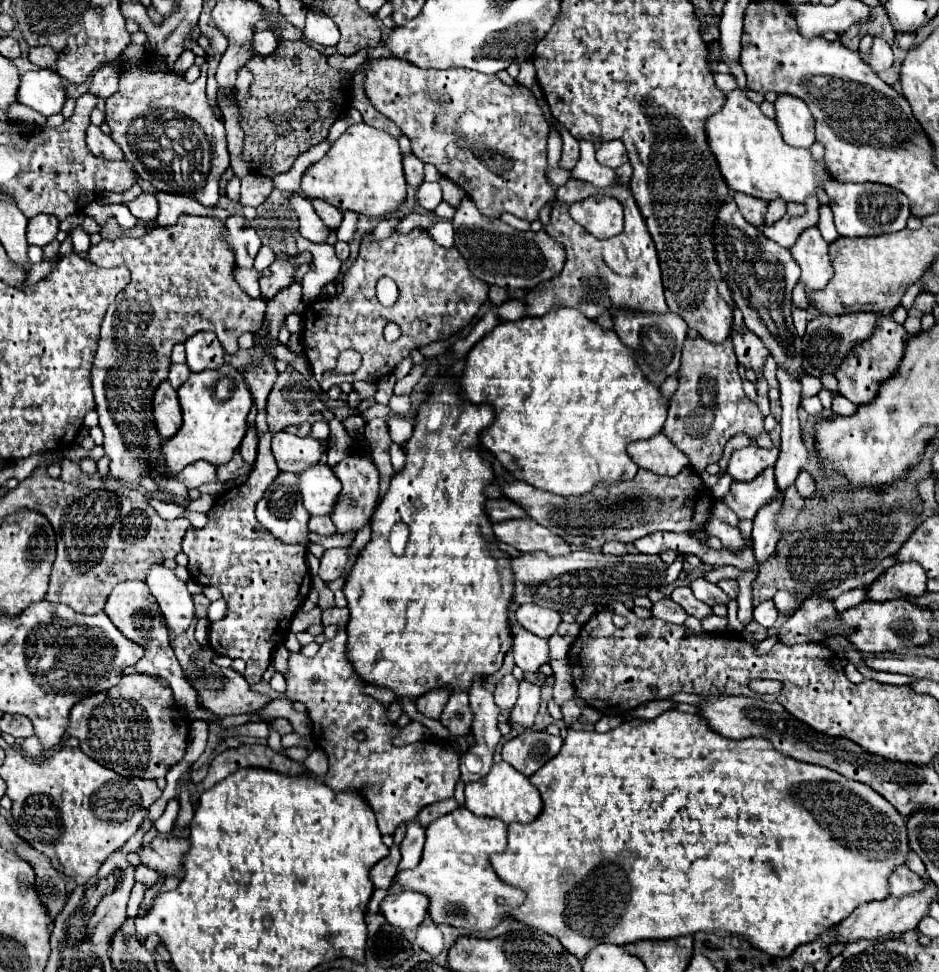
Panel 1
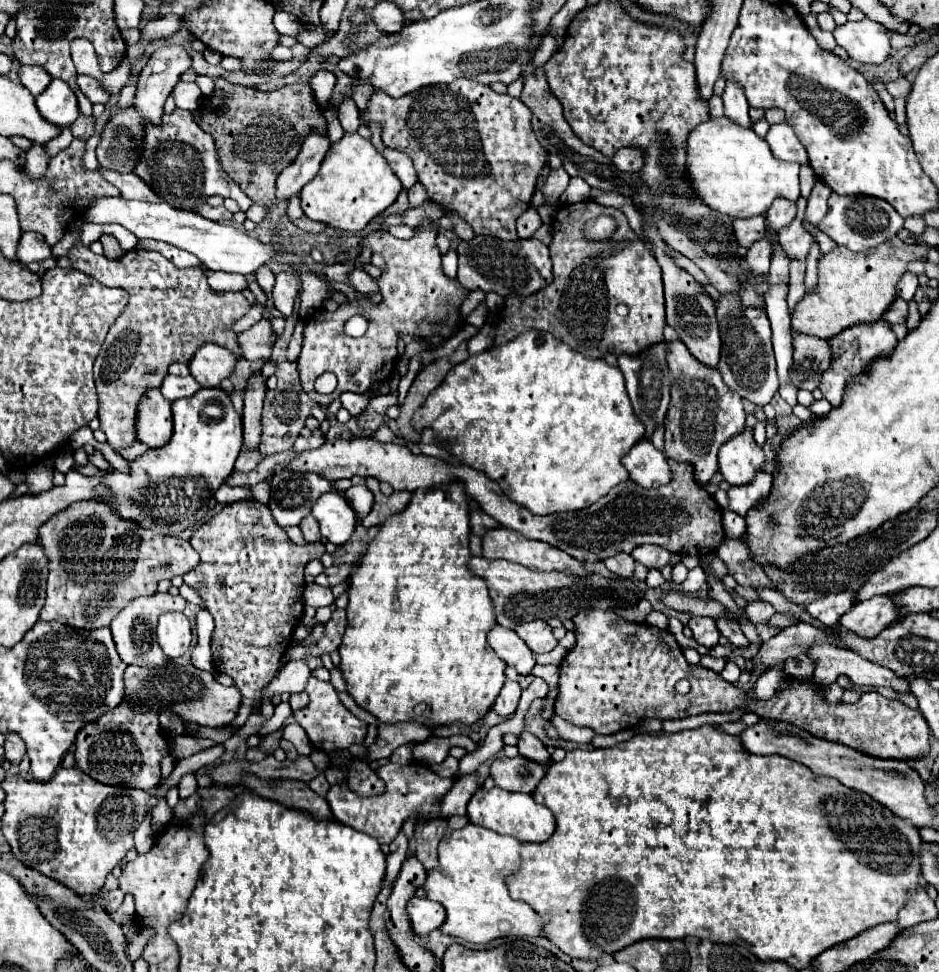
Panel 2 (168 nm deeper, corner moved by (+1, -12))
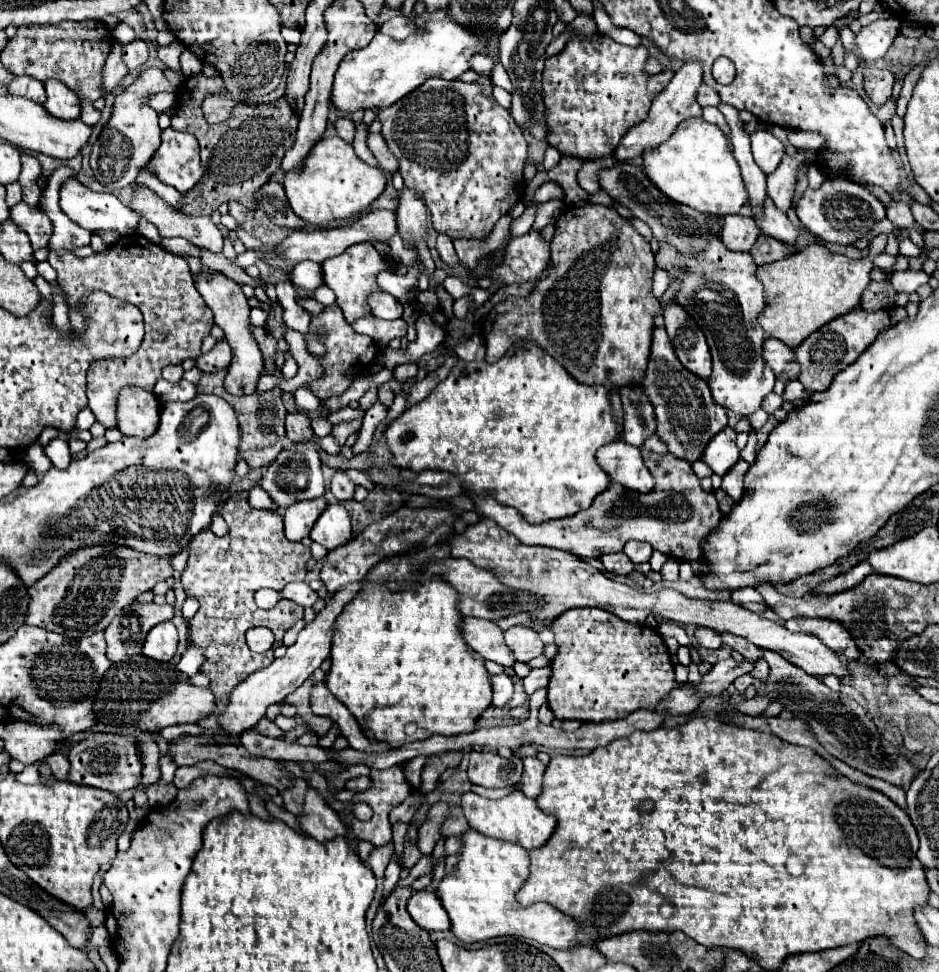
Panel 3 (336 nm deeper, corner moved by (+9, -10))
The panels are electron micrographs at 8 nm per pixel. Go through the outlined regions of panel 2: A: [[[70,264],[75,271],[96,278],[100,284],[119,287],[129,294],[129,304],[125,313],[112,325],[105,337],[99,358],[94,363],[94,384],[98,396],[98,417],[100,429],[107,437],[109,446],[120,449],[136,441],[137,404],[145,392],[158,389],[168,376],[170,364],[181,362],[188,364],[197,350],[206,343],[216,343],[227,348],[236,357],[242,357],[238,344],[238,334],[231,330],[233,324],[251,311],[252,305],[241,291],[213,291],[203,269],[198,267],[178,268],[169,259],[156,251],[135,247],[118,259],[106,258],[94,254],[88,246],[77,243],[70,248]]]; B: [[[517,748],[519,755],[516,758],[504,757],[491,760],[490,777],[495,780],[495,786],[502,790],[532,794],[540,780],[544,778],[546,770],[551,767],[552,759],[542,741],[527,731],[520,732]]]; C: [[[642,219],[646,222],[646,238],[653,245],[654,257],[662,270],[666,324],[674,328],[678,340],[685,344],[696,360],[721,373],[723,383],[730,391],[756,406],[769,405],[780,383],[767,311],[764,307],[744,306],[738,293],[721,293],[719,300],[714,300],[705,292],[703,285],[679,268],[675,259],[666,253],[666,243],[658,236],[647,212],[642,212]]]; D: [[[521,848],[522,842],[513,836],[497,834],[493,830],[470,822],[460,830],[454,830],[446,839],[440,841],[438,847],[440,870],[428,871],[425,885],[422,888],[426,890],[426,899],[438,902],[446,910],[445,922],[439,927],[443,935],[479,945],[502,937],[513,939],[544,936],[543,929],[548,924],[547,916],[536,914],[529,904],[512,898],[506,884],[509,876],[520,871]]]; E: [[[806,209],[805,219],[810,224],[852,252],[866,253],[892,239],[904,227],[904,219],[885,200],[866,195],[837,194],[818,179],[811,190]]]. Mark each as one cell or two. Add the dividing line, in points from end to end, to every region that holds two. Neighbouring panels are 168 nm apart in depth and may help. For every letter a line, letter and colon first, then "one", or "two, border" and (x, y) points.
A: one
B: two, border (518, 756), (521, 755), (526, 759), (530, 759), (539, 764), (545, 771)
C: two, border (714, 300), (714, 312), (720, 337), (720, 352), (716, 367)
D: one
E: two, border (831, 190), (827, 199), (827, 208), (816, 226)

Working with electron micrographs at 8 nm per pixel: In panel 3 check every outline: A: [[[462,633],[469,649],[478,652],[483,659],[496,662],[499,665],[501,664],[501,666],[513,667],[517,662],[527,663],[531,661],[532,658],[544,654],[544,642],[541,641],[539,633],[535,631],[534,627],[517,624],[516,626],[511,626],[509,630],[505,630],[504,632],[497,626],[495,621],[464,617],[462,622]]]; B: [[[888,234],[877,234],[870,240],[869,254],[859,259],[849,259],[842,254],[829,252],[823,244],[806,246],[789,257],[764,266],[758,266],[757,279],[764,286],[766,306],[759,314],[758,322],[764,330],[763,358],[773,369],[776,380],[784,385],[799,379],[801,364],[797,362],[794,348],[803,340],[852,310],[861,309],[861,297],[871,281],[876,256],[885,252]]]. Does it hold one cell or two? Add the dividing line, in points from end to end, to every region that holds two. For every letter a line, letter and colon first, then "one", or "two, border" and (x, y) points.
A: two, border (504, 632), (505, 644), (518, 661)
B: two, border (767, 336), (780, 338), (793, 348)

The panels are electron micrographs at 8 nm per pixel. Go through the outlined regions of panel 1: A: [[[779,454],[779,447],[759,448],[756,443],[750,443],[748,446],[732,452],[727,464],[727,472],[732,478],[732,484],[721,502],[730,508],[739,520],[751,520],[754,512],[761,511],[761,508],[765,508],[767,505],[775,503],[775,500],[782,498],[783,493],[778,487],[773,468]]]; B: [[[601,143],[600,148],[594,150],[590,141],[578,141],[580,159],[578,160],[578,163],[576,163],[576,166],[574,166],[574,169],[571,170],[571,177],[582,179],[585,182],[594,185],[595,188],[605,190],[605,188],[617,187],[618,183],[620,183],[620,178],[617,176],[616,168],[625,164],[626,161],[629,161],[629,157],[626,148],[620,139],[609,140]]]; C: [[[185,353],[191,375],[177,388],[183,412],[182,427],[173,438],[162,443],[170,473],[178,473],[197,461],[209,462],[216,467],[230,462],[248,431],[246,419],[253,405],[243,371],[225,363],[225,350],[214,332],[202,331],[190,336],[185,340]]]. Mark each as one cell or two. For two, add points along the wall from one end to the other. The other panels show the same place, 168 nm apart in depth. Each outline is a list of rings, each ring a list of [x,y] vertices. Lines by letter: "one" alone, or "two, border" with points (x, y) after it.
A: two, border (772, 467), (766, 467), (749, 481), (732, 481)
B: two, border (595, 150), (594, 157), (602, 165), (615, 169)
C: two, border (224, 363), (215, 368), (191, 373)

